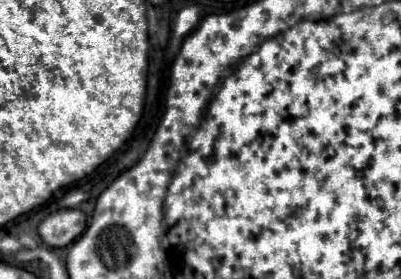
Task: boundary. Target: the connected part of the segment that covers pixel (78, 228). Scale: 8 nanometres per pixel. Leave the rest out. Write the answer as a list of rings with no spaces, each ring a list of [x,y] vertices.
[[[60,209],[51,213],[38,225],[42,241],[50,247],[70,245],[86,227],[86,215],[78,209]]]

